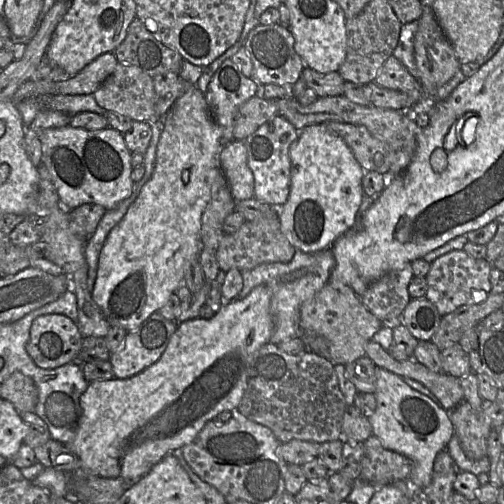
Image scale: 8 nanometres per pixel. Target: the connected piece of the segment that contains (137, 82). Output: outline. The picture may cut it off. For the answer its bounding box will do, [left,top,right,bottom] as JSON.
[93,62,155,121]

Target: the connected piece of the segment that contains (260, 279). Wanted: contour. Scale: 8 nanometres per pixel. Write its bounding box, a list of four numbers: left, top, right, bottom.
[238,248,335,345]

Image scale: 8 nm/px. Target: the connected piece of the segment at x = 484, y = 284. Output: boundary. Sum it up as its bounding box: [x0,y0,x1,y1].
[425,249,493,316]

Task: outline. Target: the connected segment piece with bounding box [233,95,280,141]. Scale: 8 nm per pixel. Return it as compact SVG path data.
M256 95L240 106L234 124L233 135L244 141L262 124L280 116L276 99L267 99Z

